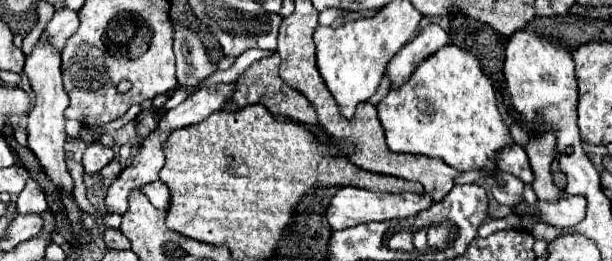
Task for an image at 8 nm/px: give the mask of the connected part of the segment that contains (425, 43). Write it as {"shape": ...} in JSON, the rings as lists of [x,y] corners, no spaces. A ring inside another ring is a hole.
{"shape":[[[429,24],[425,26],[407,46],[403,46],[395,58],[389,62],[387,66],[387,74],[391,76],[391,86],[393,84],[403,84],[411,72],[415,70],[415,66],[425,60],[427,56],[431,56],[433,52],[437,52],[441,46],[449,44],[449,36],[447,32],[437,26],[437,24]]]}

